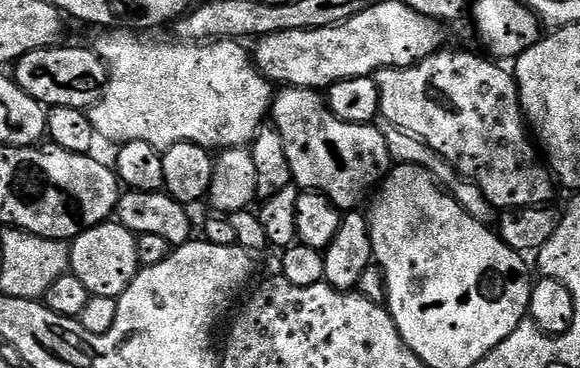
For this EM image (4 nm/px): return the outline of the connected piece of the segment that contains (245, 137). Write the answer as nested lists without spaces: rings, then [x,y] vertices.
[[[102,38],[96,45],[96,53],[106,66],[106,87],[102,89],[102,97],[89,107],[88,113],[90,123],[95,135],[99,139],[107,138],[113,144],[124,142],[143,142],[152,144],[158,151],[163,151],[176,144],[196,144],[211,152],[221,152],[224,150],[236,150],[245,147],[253,138],[254,133],[263,125],[262,117],[266,114],[266,109],[271,109],[272,94],[270,98],[271,83],[259,73],[252,65],[251,57],[241,50],[239,43],[234,40],[215,40],[213,42],[184,42],[173,40],[174,42],[137,42],[134,38]]]

